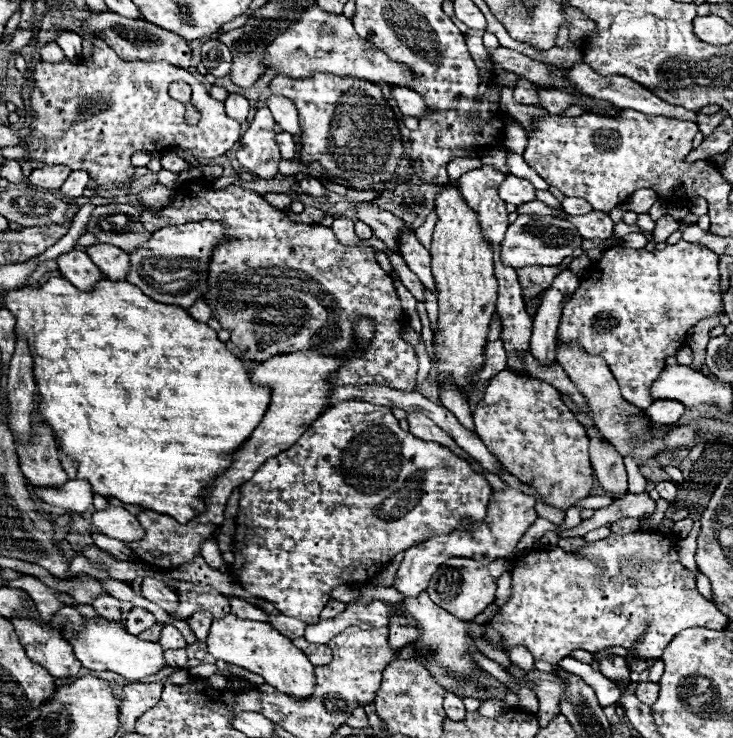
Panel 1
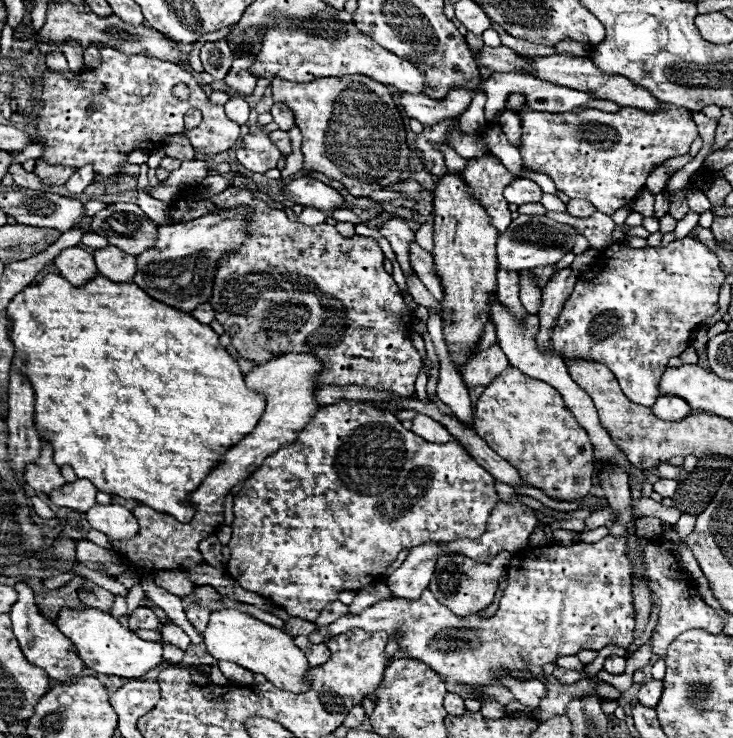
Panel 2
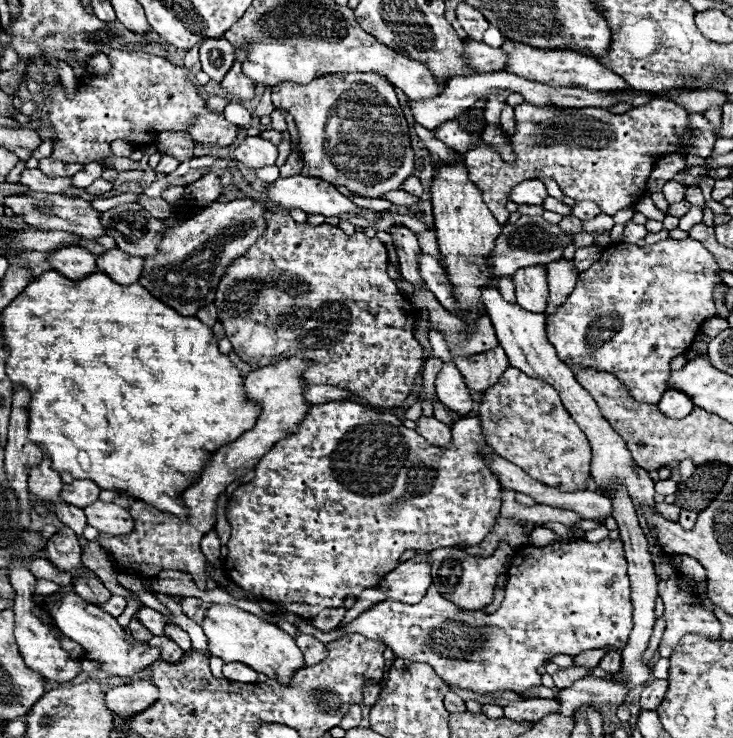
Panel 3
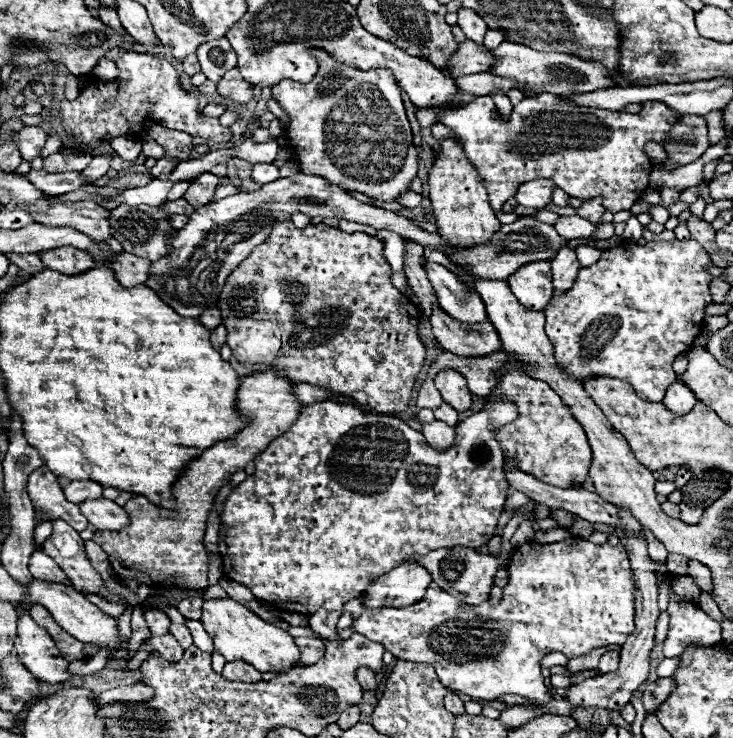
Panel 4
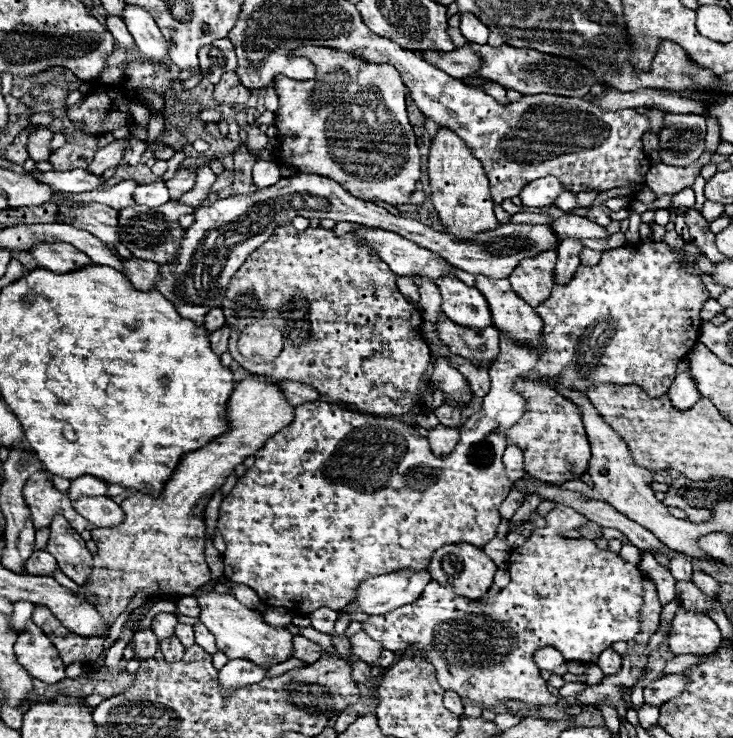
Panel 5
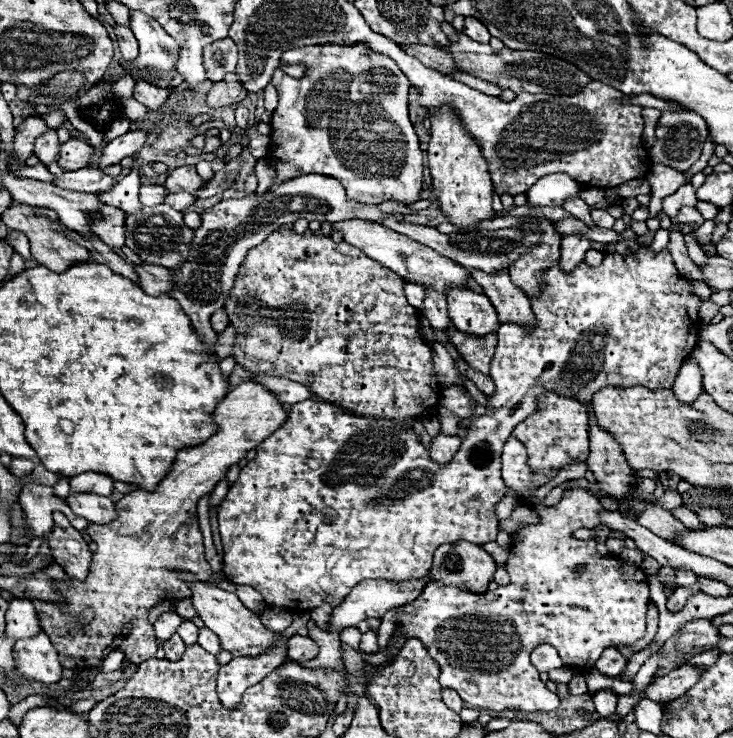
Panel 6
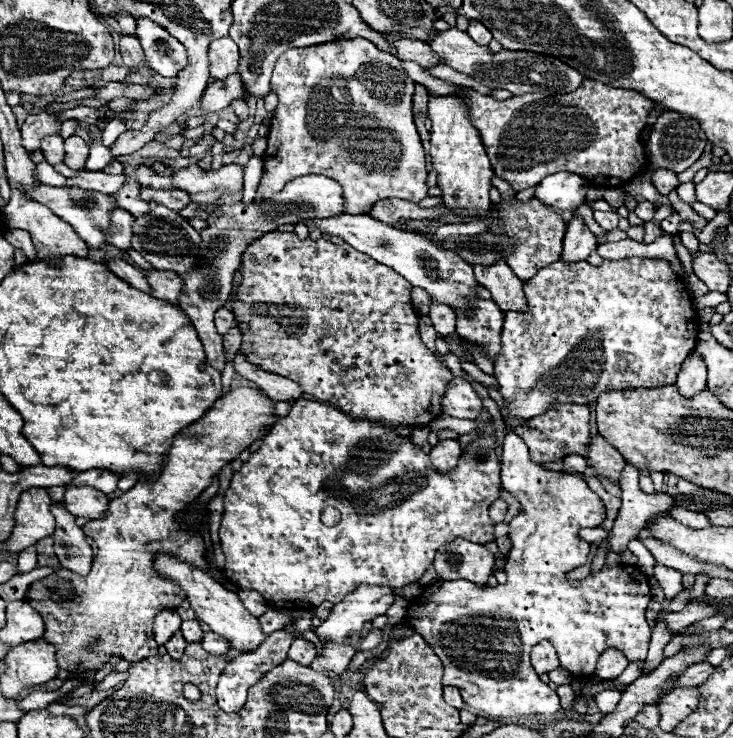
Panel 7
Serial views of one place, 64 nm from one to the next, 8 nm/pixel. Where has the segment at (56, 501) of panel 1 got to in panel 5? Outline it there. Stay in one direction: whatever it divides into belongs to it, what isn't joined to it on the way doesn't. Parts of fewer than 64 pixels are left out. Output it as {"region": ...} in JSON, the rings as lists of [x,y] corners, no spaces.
{"region":[[[80,476],[80,478],[72,480],[66,494],[70,500],[78,500],[82,496],[104,496],[106,490],[108,490],[106,482],[102,482],[94,476]]]}

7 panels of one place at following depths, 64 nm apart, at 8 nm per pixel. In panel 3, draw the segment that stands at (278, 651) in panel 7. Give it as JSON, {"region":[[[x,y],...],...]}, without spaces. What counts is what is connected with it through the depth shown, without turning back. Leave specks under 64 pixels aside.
{"region":[[[228,662],[222,666],[222,672],[224,672],[224,678],[232,680],[232,682],[244,682],[244,684],[256,684],[256,672],[244,664],[238,664],[238,662]]]}

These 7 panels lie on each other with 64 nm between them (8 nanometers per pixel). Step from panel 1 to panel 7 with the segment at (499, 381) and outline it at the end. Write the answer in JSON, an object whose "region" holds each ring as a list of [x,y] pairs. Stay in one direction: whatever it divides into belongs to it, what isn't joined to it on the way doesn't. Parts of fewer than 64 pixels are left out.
{"region":[[[552,404],[548,412],[530,418],[524,426],[514,428],[530,448],[530,458],[536,464],[548,464],[562,460],[570,454],[586,456],[588,436],[590,436],[590,410],[584,404]]]}

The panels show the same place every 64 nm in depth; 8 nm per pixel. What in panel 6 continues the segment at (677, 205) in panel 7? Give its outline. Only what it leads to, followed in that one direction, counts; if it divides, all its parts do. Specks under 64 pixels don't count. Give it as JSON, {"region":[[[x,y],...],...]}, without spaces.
{"region":[[[688,206],[680,208],[680,214],[676,216],[676,220],[682,222],[682,224],[688,224],[692,230],[696,230],[696,228],[704,224],[704,218],[700,216],[700,212],[696,208],[688,208]]]}

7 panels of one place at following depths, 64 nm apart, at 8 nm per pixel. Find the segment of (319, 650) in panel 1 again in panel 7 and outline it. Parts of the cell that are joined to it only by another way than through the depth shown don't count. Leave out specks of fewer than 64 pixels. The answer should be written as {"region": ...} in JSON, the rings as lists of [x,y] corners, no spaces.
{"region":[[[294,638],[292,646],[288,650],[288,658],[302,664],[302,666],[310,666],[310,662],[316,658],[316,654],[318,654],[316,644],[312,644],[306,638]]]}

